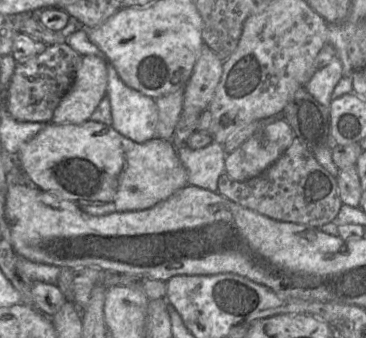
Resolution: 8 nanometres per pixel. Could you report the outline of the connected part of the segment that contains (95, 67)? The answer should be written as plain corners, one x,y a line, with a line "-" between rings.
96,55
82,56
75,79
54,111
55,124
82,124
107,94
105,60

